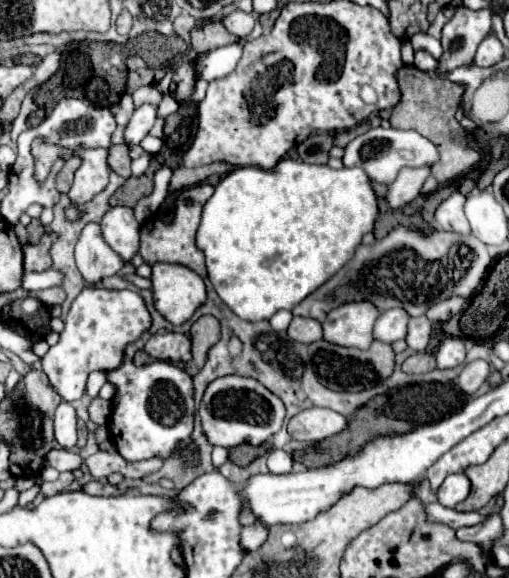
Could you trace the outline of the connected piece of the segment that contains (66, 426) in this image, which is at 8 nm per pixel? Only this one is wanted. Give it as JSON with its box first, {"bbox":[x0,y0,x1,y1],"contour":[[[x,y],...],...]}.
{"bbox":[54,402,76,450],"contour":[[[62,402],[56,408],[56,414],[54,414],[54,438],[66,450],[76,446],[76,412],[68,402]]]}

